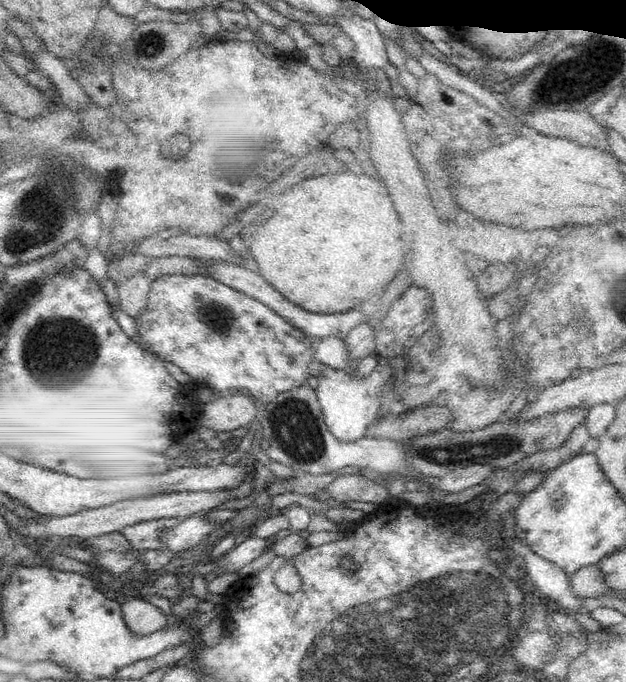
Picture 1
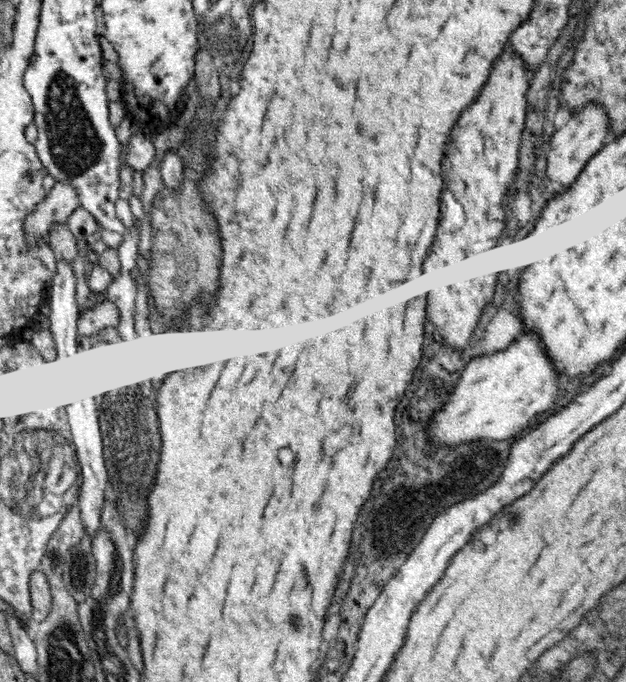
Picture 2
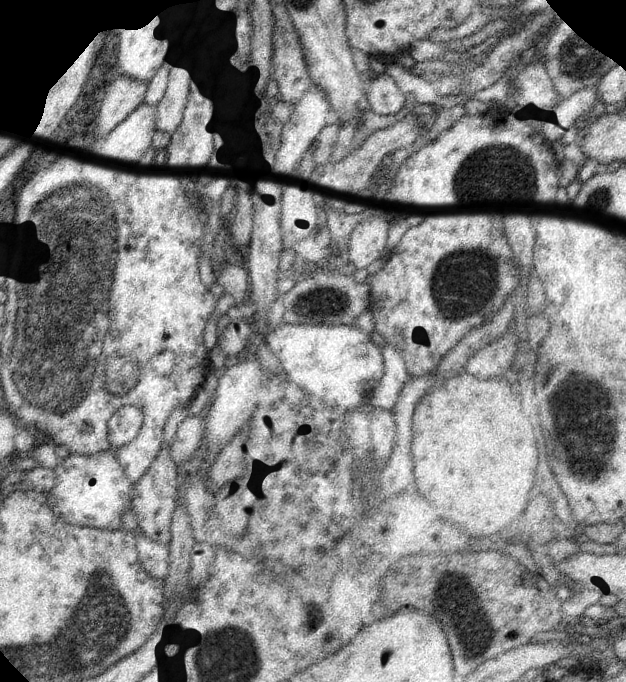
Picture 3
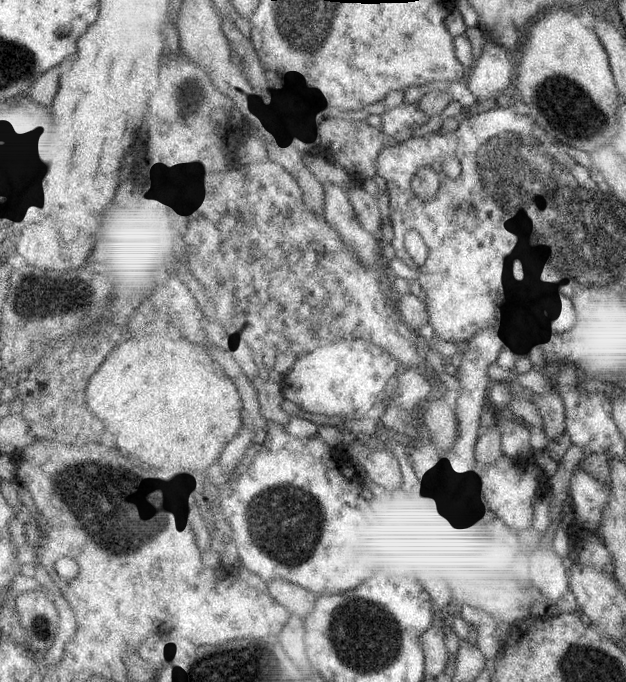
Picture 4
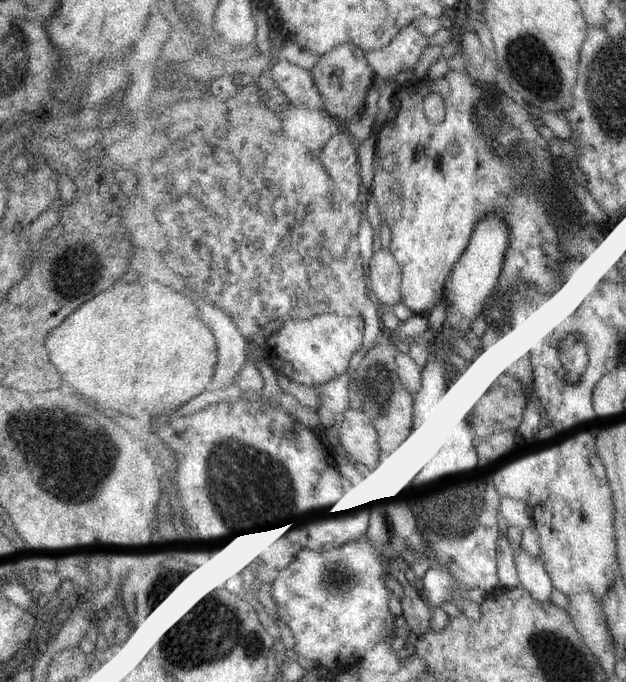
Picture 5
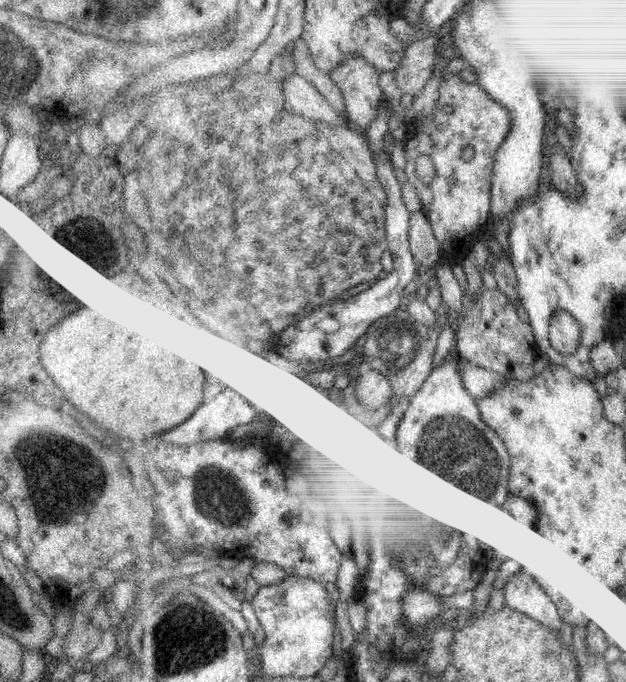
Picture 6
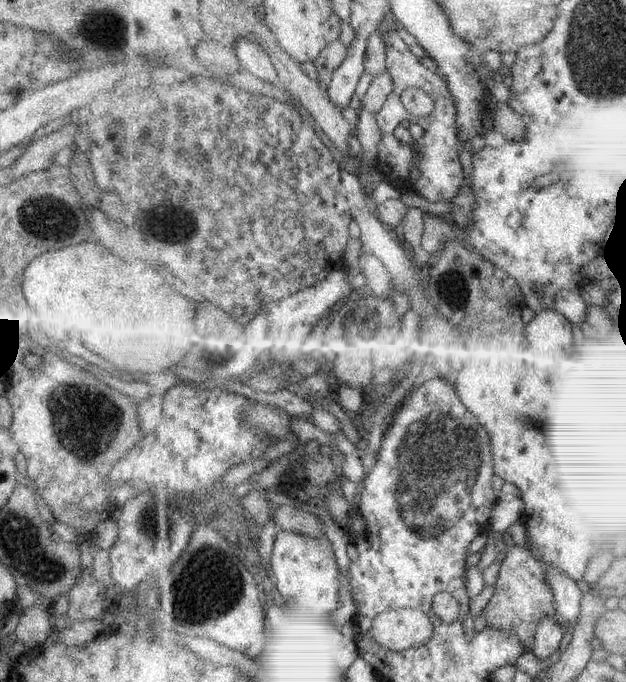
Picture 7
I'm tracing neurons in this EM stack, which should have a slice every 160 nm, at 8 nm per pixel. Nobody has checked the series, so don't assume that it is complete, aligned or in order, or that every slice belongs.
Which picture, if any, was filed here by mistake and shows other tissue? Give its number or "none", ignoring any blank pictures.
2

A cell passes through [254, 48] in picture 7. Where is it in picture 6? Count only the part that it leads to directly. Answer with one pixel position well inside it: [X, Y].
[305, 99]

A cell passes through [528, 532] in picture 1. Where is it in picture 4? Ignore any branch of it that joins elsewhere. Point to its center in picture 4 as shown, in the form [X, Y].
[398, 124]

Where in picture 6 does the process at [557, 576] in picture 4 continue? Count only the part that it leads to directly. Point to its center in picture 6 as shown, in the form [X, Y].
[524, 592]

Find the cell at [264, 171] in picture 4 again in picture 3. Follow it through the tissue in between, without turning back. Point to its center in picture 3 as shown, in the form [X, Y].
[231, 512]

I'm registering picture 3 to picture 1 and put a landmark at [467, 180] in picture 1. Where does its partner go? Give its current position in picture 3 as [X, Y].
[438, 593]

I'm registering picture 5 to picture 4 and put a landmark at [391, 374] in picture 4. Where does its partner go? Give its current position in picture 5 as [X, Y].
[371, 349]

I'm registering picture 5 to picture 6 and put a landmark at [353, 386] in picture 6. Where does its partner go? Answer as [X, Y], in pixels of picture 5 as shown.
[336, 418]

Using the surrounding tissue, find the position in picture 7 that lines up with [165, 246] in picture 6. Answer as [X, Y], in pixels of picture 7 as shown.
[147, 224]

